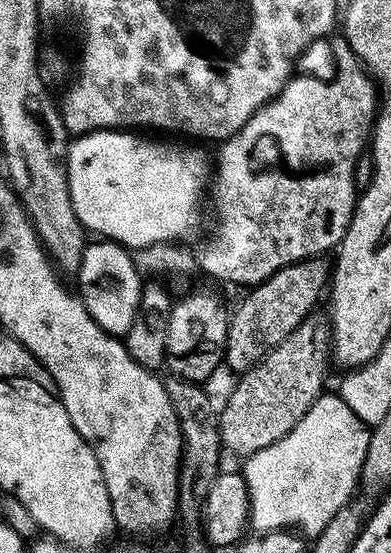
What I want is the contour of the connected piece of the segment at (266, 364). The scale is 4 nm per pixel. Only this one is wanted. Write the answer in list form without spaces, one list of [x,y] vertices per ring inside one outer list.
[[[309,318],[290,335],[282,338],[270,354],[260,359],[249,372],[243,373],[236,389],[228,396],[224,408],[219,409],[220,442],[239,458],[252,456],[258,450],[266,450],[278,442],[310,410],[310,406],[325,391],[324,371],[330,365],[330,348],[326,343],[326,332]]]

